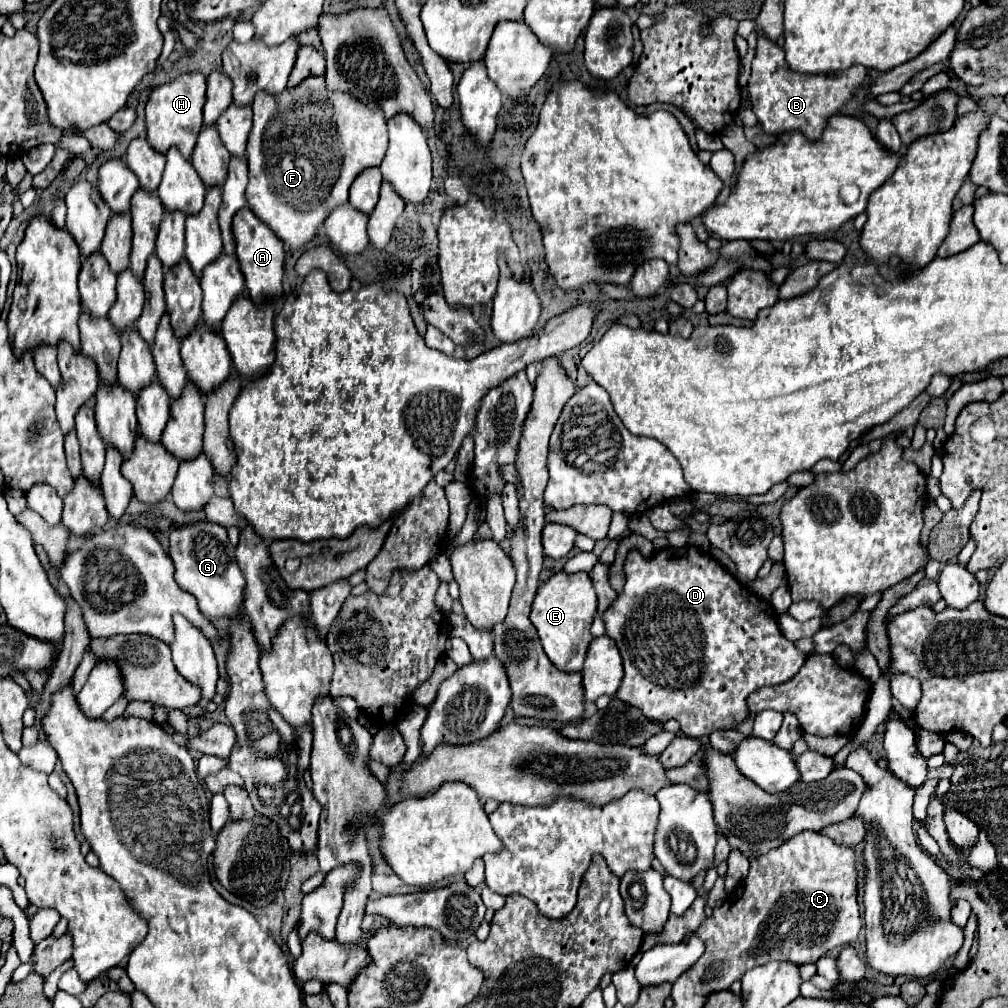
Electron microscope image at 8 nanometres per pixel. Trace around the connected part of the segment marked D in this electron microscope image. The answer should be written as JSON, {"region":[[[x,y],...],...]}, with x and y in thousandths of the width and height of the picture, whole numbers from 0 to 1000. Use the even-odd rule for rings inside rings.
{"region":[[[682,540],[682,542],[676,542],[676,544],[662,542],[662,544],[652,546],[644,554],[638,554],[636,548],[626,546],[622,550],[622,554],[620,554],[620,581],[612,589],[608,599],[596,609],[596,613],[600,617],[600,629],[610,635],[610,639],[612,639],[612,643],[616,647],[616,653],[618,653],[620,669],[618,669],[618,679],[614,681],[614,687],[610,688],[610,692],[618,694],[620,698],[626,698],[626,700],[634,702],[638,706],[638,710],[642,710],[642,714],[650,714],[650,716],[662,716],[666,712],[672,714],[674,720],[676,720],[676,726],[680,730],[686,730],[686,732],[701,730],[703,726],[709,726],[713,722],[729,722],[729,720],[733,720],[743,710],[741,690],[751,683],[781,677],[783,673],[787,673],[795,665],[795,661],[799,659],[799,653],[801,653],[797,647],[793,647],[789,643],[789,639],[785,635],[781,635],[775,629],[773,619],[771,619],[769,603],[761,595],[757,595],[755,591],[751,591],[749,587],[745,587],[743,583],[733,579],[733,575],[729,575],[703,548],[691,544],[689,540]]]}

